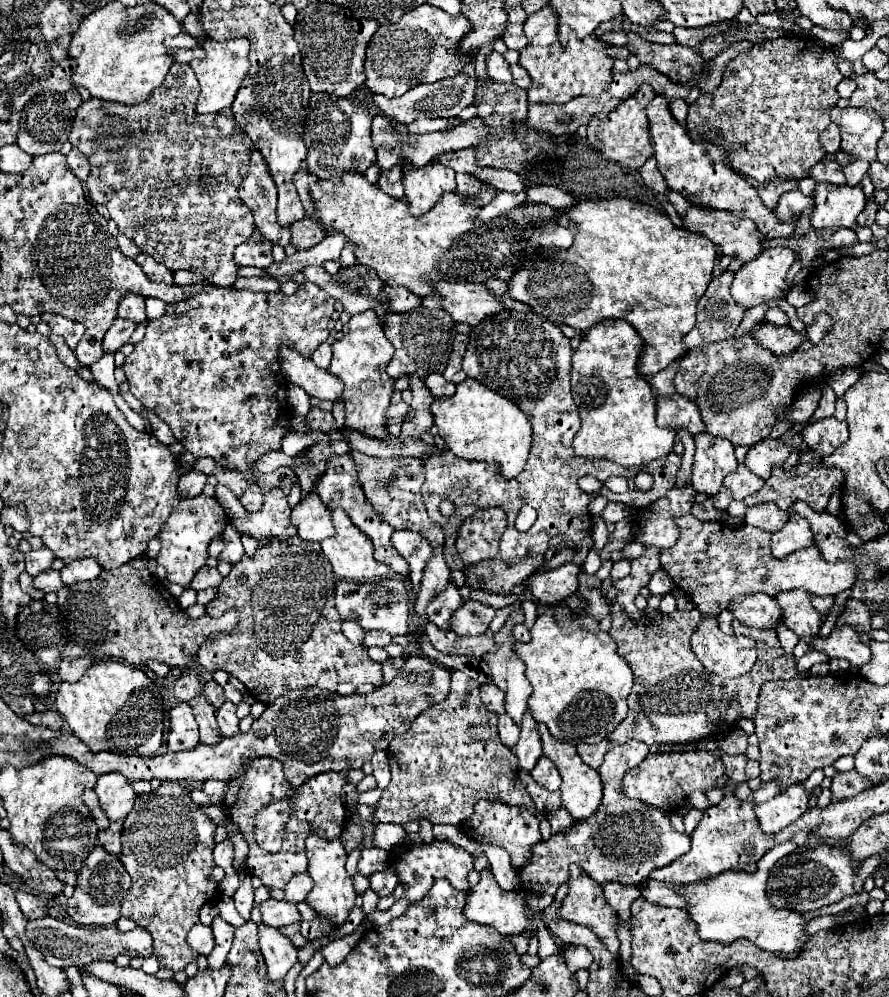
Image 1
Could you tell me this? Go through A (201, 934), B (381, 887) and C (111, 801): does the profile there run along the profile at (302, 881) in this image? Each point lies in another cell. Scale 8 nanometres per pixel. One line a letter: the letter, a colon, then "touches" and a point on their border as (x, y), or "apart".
A: apart
B: apart
C: apart

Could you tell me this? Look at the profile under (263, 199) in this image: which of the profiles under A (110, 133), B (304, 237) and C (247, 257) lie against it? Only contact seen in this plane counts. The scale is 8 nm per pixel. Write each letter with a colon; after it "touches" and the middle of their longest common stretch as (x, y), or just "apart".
A: touches (239, 195)
B: touches (290, 234)
C: touches (264, 237)

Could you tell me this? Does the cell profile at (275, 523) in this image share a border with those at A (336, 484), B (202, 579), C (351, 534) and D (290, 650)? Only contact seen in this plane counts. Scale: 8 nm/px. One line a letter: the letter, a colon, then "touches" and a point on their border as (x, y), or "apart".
A: apart
B: apart
C: apart
D: touches (277, 538)

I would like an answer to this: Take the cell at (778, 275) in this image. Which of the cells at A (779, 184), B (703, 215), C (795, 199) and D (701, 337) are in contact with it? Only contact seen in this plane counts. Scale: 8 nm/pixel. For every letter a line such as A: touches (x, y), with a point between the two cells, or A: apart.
A: apart
B: touches (753, 257)
C: apart
D: touches (733, 297)

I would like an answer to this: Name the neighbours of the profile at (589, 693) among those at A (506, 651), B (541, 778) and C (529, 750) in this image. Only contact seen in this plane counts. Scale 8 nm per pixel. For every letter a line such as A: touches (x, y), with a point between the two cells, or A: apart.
A: touches (524, 673)
B: apart
C: touches (533, 715)

